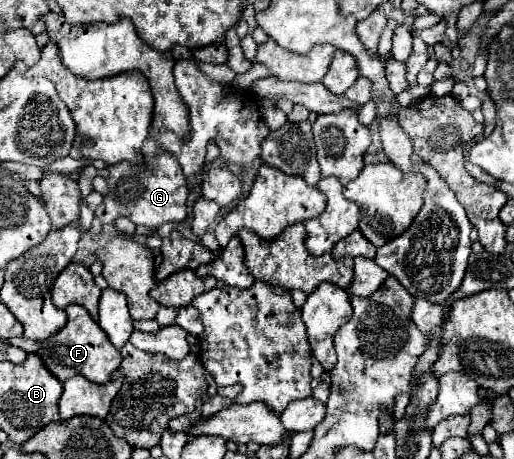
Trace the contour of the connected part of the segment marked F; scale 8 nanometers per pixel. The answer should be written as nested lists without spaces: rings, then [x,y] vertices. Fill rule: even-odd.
[[[71,304],[65,308],[67,312],[67,324],[47,340],[39,344],[39,356],[45,364],[45,368],[57,378],[57,380],[67,380],[71,376],[85,376],[87,380],[95,384],[103,384],[105,380],[111,378],[111,372],[119,368],[121,364],[121,354],[115,346],[111,346],[107,334],[99,328],[99,324],[89,316],[89,312],[83,306]],[[45,352],[45,356],[43,356]]]

